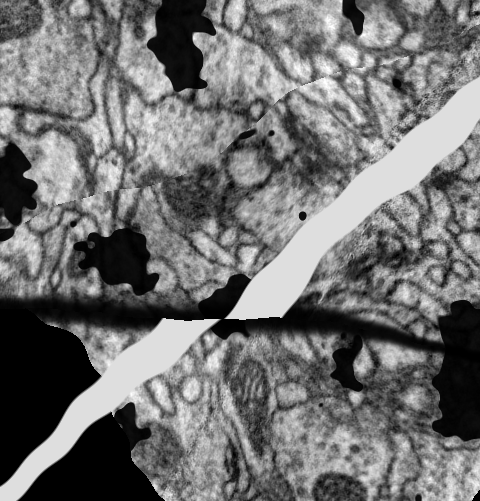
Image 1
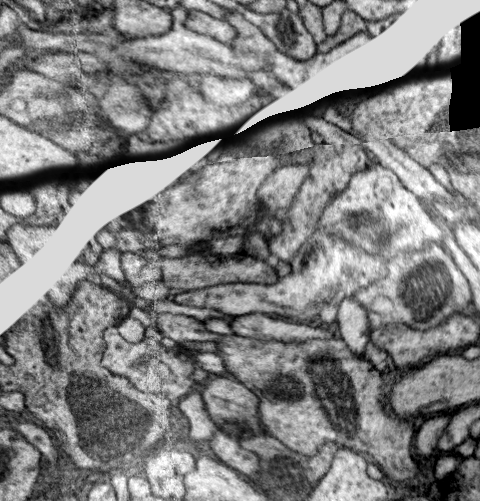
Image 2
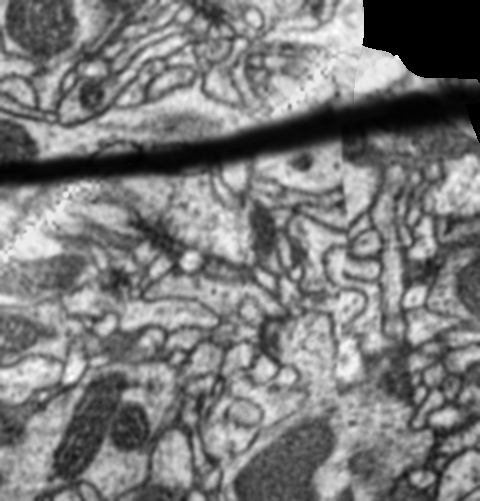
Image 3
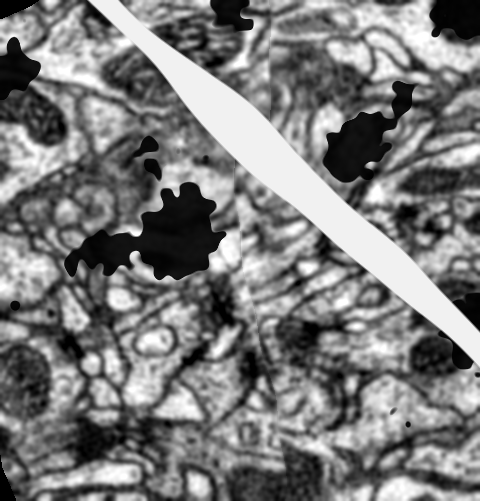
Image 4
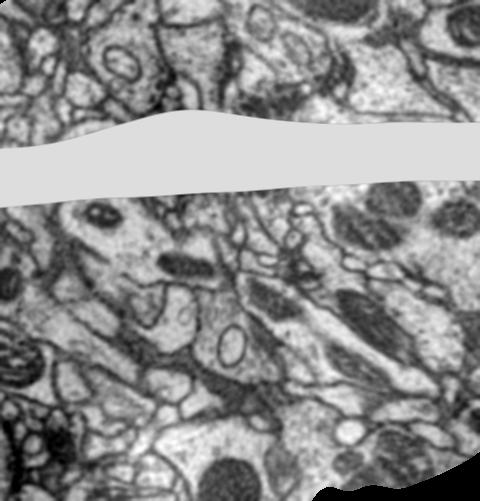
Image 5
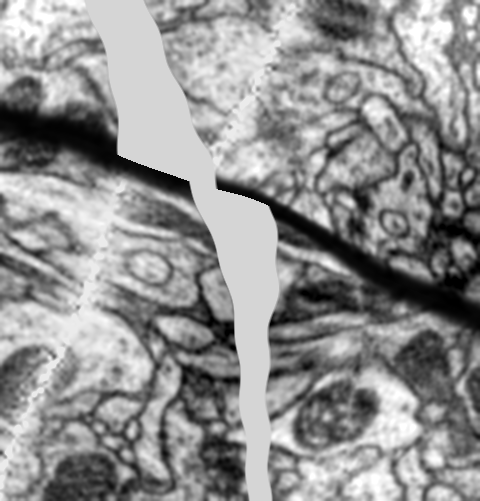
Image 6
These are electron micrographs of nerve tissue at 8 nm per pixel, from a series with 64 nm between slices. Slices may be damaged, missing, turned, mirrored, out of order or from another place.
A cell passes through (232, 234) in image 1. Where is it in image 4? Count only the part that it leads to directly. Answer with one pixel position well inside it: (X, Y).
(327, 127)

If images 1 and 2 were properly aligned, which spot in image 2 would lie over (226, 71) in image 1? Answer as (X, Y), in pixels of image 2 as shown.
(327, 268)

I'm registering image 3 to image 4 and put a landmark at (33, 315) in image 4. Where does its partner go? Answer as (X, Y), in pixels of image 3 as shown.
(464, 238)

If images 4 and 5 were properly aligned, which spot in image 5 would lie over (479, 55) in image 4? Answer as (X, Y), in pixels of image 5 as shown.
(256, 458)

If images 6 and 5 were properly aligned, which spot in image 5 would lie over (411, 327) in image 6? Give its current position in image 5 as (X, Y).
(27, 279)

